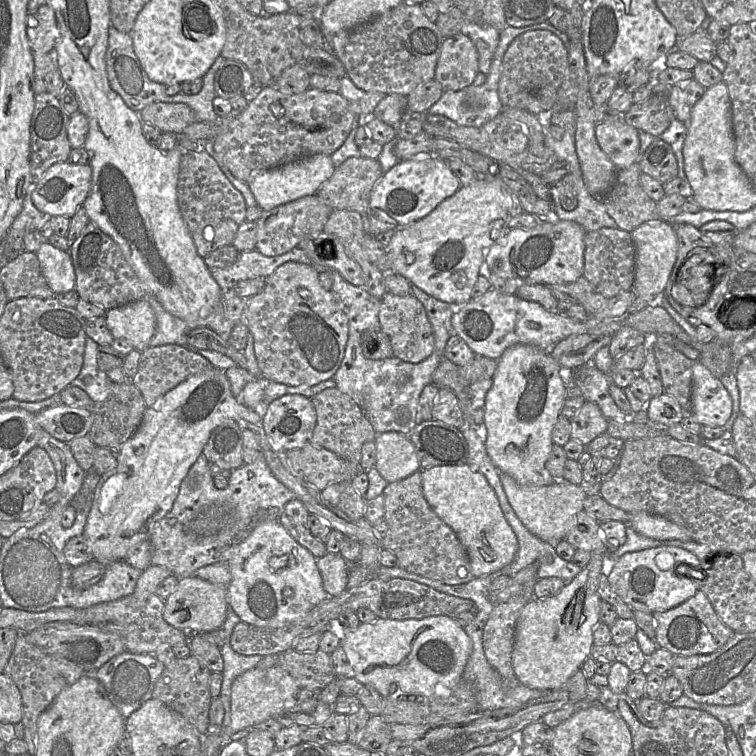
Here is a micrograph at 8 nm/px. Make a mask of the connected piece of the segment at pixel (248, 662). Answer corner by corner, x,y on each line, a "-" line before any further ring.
230,641
225,642
220,647
220,652
223,657
224,667
221,672
223,681
219,698
224,708
222,727
227,727
231,723
231,686
233,681
244,672
255,668
263,656
238,654
232,649

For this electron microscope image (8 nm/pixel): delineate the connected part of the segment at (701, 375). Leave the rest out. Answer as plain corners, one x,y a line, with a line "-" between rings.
699,360
692,365
692,390
689,413
703,426
724,427
732,414
733,401
720,378
714,376

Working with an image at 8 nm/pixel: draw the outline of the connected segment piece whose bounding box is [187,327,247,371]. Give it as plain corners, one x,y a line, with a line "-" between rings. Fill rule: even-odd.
200,327
193,329
187,336
187,344
192,350
212,350
231,358
238,367
247,371
247,363
243,352
237,351
229,341
223,340
213,330

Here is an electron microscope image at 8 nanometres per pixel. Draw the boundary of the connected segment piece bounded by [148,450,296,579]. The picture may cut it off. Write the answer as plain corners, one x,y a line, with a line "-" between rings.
261,450
252,463
232,470
225,489
215,487
210,465
203,454
199,455
182,480
171,510
154,523
148,536
152,545
151,565
166,567
178,579
190,577
206,565
227,564
236,548
259,524
278,521
286,503
296,498
295,494
273,475

